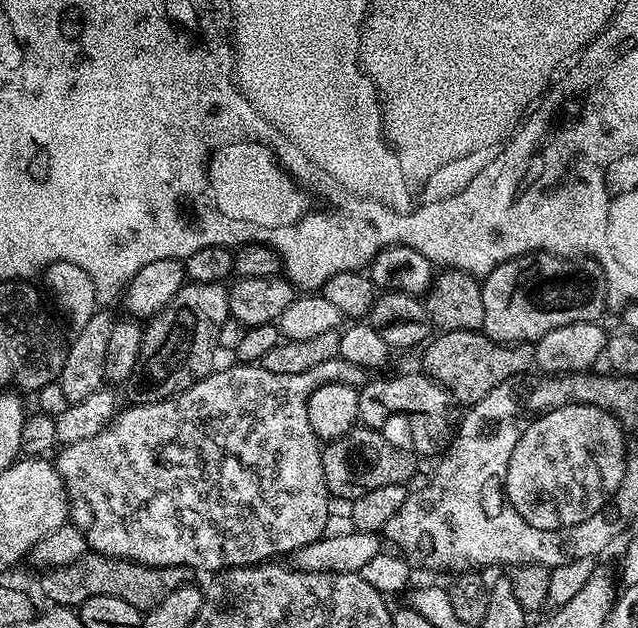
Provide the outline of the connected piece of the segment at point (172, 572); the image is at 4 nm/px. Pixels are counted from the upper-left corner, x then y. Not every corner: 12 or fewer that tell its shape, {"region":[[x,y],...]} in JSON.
{"region":[[90,551],[48,568],[52,606],[97,595],[140,611],[193,581],[185,567],[153,567]]}

